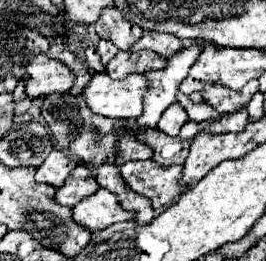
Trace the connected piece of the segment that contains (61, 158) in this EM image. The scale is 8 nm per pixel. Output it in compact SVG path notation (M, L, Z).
M53 149L49 157L43 161L43 165L35 173L37 183L47 183L53 187L61 187L65 179L71 175L73 167L77 165L77 159L73 159L67 151Z

